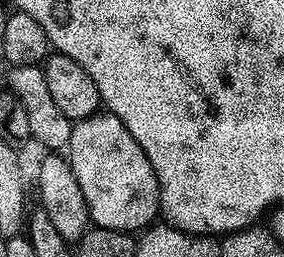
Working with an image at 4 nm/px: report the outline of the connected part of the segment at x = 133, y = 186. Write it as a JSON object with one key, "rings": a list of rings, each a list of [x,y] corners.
{"rings":[[[97,112],[79,119],[70,132],[66,157],[82,196],[86,196],[93,227],[140,232],[153,225],[152,217],[157,217],[160,208],[160,185],[146,152],[118,116]]]}

